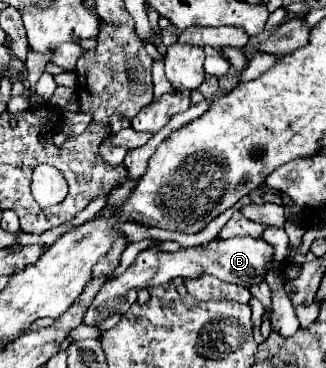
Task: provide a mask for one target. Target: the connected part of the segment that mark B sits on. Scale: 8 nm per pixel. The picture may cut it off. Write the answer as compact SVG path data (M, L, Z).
M233 237L233 239L215 239L211 243L199 245L199 247L189 247L181 249L175 253L167 253L159 247L151 247L147 251L141 251L133 265L109 279L97 297L93 299L87 315L85 315L85 325L95 325L101 331L107 331L115 327L115 323L121 319L121 315L137 301L137 291L143 287L155 287L173 281L175 277L183 279L199 279L201 275L215 275L217 279L225 283L235 283L241 287L251 287L253 283L261 283L265 279L265 265L273 259L273 247L265 243L263 239L253 239L253 237Z

